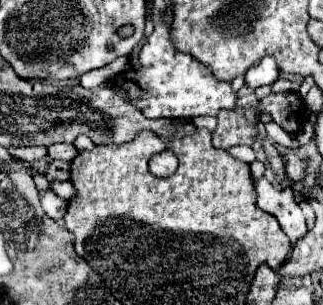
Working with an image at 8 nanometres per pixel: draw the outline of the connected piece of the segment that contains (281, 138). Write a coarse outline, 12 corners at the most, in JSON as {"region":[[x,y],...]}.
{"region":[[271,121],[265,124],[268,137],[284,147],[299,146],[279,125]]}

